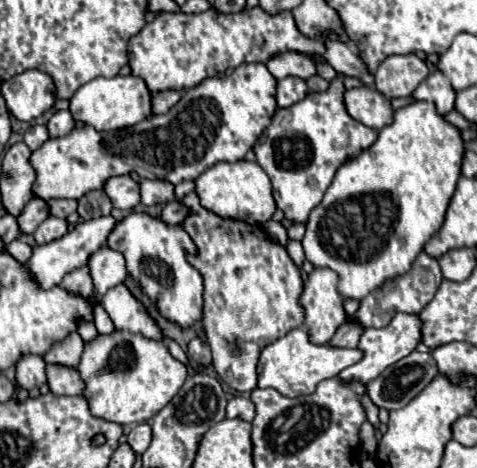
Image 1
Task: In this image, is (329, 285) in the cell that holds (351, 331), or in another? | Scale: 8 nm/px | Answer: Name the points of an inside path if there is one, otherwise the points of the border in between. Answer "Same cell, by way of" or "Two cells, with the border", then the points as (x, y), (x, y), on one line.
Two cells, with the border (329, 343), (333, 339), (333, 336), (336, 336), (337, 330), (339, 330), (339, 328), (343, 324), (345, 324), (345, 322), (348, 319)

